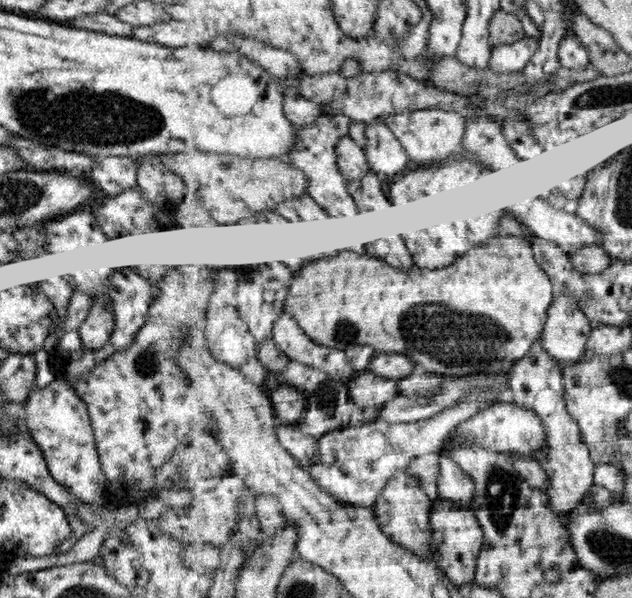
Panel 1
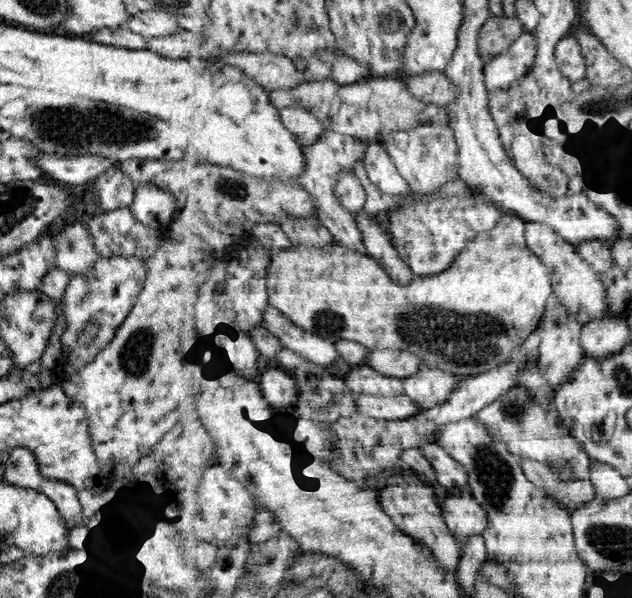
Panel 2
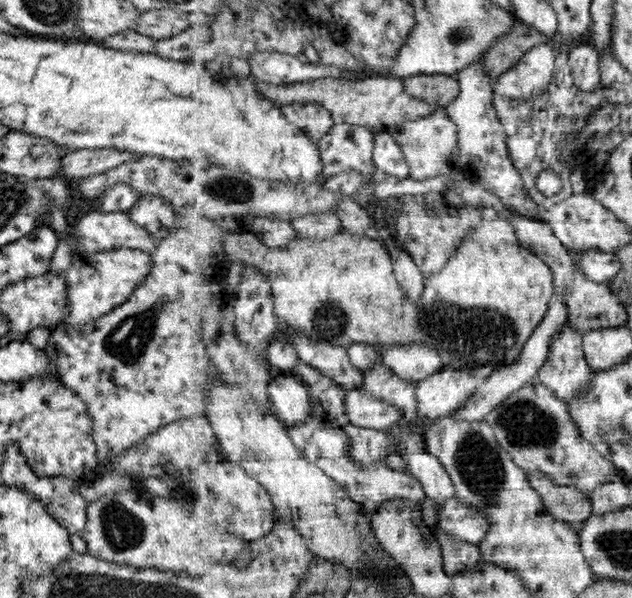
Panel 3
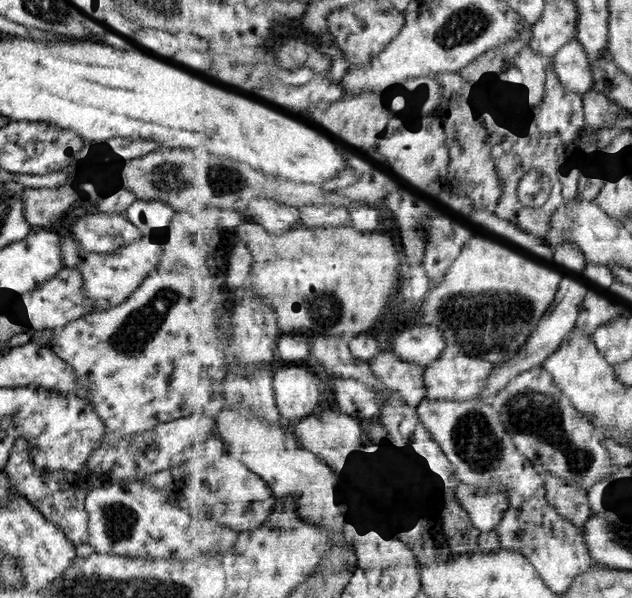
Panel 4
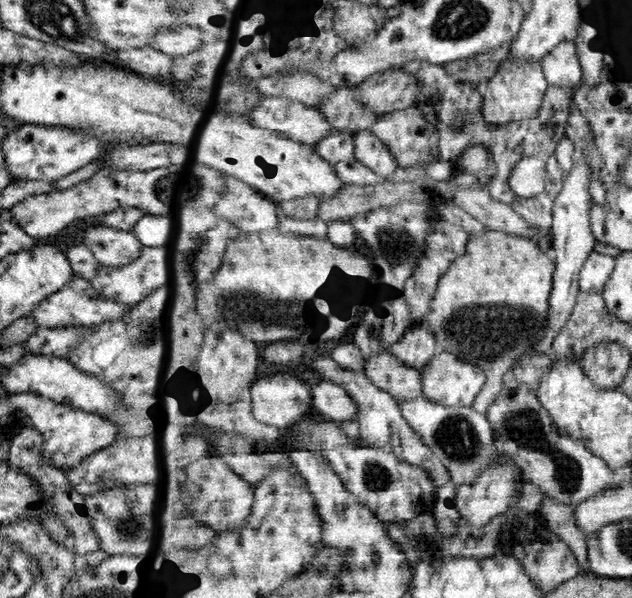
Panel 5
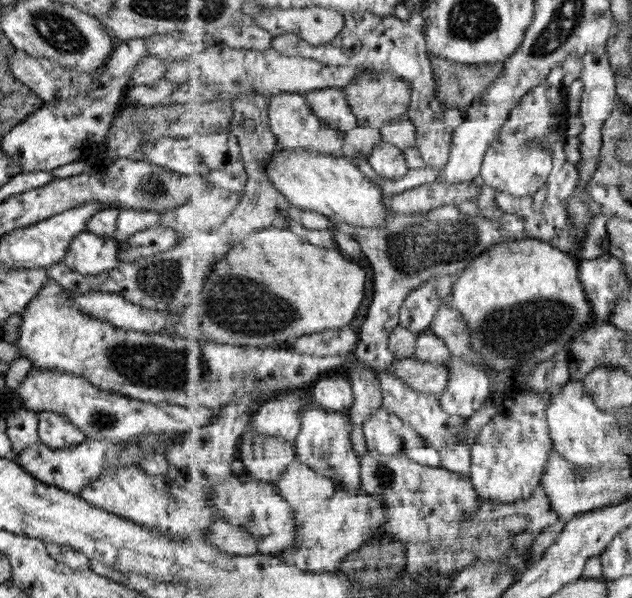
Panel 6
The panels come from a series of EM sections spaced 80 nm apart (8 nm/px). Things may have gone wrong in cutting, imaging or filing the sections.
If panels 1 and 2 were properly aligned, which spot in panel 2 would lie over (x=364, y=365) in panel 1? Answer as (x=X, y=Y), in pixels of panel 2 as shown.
(x=357, y=361)

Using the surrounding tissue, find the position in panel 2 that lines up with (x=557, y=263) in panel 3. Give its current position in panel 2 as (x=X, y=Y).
(x=559, y=261)

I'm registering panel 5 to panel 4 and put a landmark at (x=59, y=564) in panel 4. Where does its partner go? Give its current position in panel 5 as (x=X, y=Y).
(x=63, y=568)

